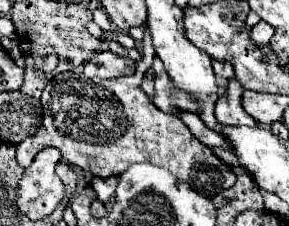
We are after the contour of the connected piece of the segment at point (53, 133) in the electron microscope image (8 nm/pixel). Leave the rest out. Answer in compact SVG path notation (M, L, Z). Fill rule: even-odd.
M148 31L143 38L142 59L136 73L112 81L92 83L78 73L58 73L48 81L42 91L42 127L34 137L16 145L16 161L28 167L40 149L56 147L62 153L62 161L92 171L96 177L122 175L130 165L148 161L152 165L168 169L180 181L188 183L198 193L212 197L232 183L236 183L234 171L214 155L214 151L202 145L176 115L162 113L142 91L140 83L144 71L151 67L154 48Z

